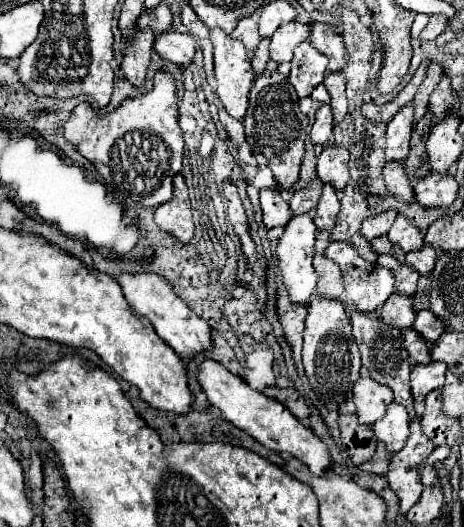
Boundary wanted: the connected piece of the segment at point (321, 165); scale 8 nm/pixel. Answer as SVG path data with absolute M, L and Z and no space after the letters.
M325 145L317 159L317 175L323 183L343 189L349 181L349 151L341 145Z

